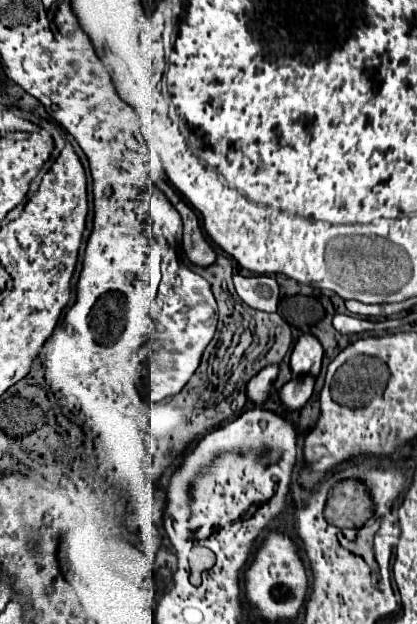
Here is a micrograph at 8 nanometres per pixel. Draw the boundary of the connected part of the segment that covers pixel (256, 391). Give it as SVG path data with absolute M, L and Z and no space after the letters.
M277 366L263 368L257 376L253 376L249 380L249 384L247 384L247 398L253 404L257 404L257 406L263 404L269 398L269 394L271 394L271 386L273 386L277 374L279 374L279 368Z

